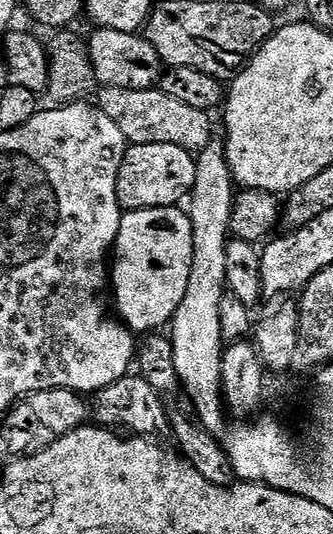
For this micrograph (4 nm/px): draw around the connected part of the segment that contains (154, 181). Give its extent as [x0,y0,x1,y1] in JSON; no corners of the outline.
[117,142,196,212]

